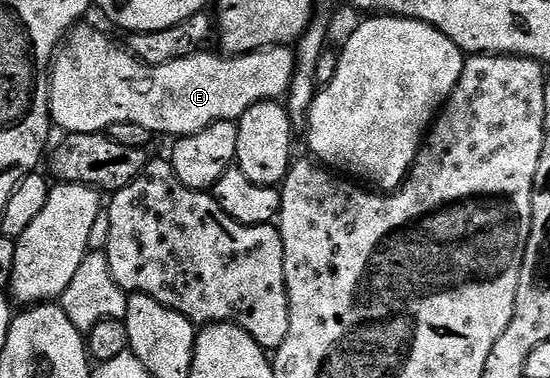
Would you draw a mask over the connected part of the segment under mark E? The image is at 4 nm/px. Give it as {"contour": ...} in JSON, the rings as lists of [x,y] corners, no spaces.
{"contour":[[[80,23],[66,34],[51,62],[49,76],[49,107],[56,126],[68,133],[101,133],[110,131],[117,123],[137,123],[152,135],[164,133],[170,139],[188,137],[218,121],[238,122],[249,107],[259,101],[273,101],[287,92],[295,70],[295,55],[288,46],[274,45],[271,49],[258,49],[252,53],[220,55],[204,51],[192,57],[177,59],[173,63],[147,65],[132,55],[130,48],[118,45],[99,29]]]}

